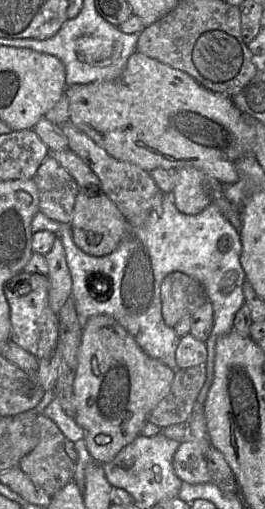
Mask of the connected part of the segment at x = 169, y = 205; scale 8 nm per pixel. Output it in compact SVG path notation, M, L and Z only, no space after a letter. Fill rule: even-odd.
M171 192L165 193L162 205L141 226L130 226L130 232L117 249L101 257L86 254L75 244L68 223L61 224L57 236L65 248L72 277L71 296L82 331L90 317L110 315L134 337L148 356L163 362L176 373L180 368L175 352L181 338L174 327L169 327L163 320L160 295L163 279L176 271L200 281L212 304L214 324L205 344L208 345L211 335L217 340L234 330L235 314L245 303L242 288L246 276L240 263L242 244L238 230L215 204L209 204L196 215L187 215L176 208ZM105 282L109 283L110 292L104 292L107 289Z

